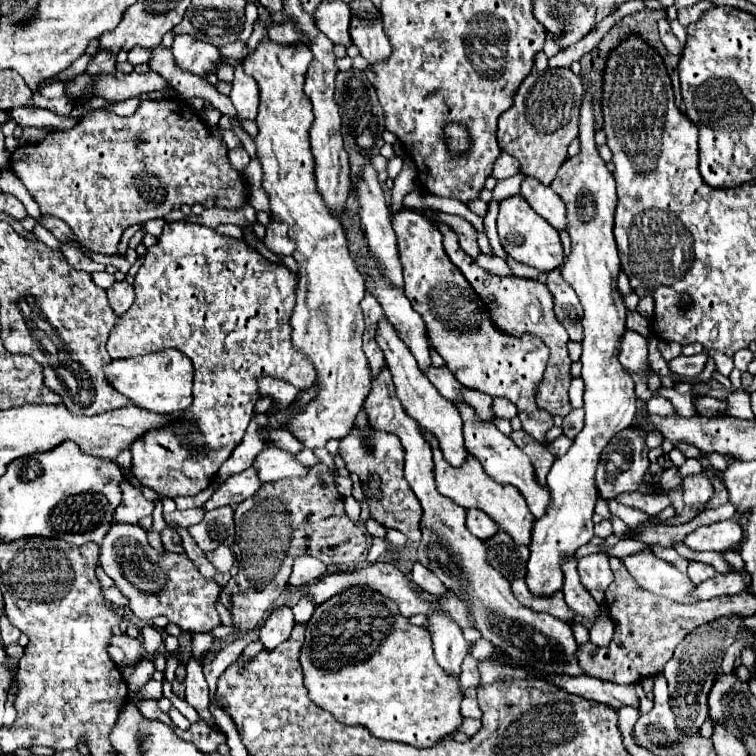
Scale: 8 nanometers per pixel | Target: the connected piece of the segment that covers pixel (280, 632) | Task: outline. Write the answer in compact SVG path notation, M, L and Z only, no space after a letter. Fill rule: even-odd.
M287 606L273 608L269 618L259 626L259 640L263 642L265 650L277 648L281 642L285 642L293 630L293 612Z

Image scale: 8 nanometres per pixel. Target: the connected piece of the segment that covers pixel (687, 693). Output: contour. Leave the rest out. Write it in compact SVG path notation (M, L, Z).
M723 616L719 618L719 622L707 622L705 626L693 630L693 634L687 634L685 640L677 646L673 658L663 668L663 676L669 684L669 702L673 706L677 726L681 730L689 730L689 734L697 734L701 724L707 720L707 694L713 686L715 676L721 672L723 654L735 642L735 630L737 626L741 626L741 620L733 616Z

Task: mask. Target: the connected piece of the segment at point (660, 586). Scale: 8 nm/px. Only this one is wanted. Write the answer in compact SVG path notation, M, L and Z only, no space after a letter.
M649 550L623 558L623 564L633 574L637 584L641 584L641 588L653 594L665 596L679 604L697 602L691 596L691 592L695 590L695 584L689 580L689 576L677 572L669 562L655 558L655 554L651 554Z

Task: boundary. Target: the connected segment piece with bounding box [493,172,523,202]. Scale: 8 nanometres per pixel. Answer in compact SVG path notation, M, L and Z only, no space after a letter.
M519 172L519 174L511 176L511 178L499 180L499 182L497 182L497 186L493 188L493 200L497 200L497 202L503 202L505 198L509 198L509 196L515 196L515 194L519 194L521 178L523 178L523 174Z

